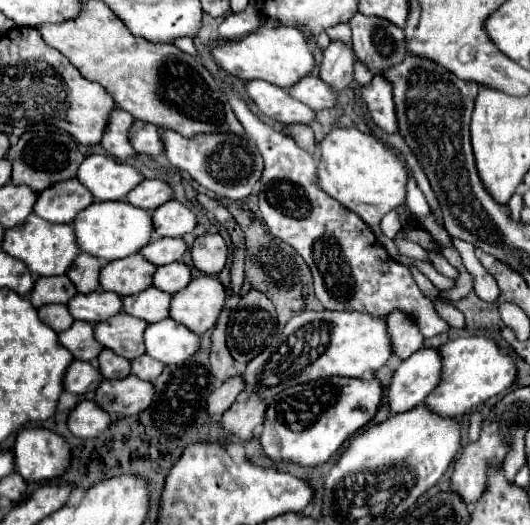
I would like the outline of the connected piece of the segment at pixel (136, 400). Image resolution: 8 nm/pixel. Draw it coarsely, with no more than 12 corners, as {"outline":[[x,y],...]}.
{"outline":[[134,375],[104,379],[94,401],[112,417],[144,411],[154,385]]}

